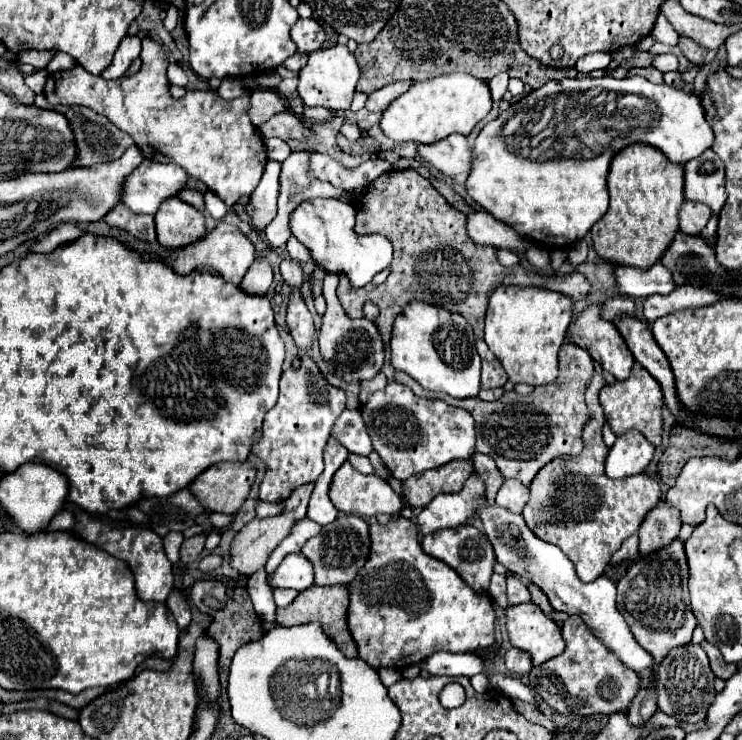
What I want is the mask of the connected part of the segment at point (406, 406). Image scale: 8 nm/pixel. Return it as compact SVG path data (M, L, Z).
M389 383L385 389L375 391L363 405L363 417L367 429L371 429L373 449L399 481L475 453L475 421L469 411L451 407L443 399L417 397L401 383Z

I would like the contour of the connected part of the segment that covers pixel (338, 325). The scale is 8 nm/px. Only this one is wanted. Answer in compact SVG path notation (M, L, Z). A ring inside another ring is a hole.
M329 273L325 277L325 283L323 283L323 297L327 301L327 311L323 315L319 337L317 337L319 349L325 357L325 361L333 363L333 369L335 369L337 377L341 377L345 381L373 379L379 373L379 369L383 365L383 357L385 357L385 347L383 347L381 335L379 335L373 321L347 317L347 313L343 311L339 299L335 295L337 283L339 283L339 279L337 279L335 273Z

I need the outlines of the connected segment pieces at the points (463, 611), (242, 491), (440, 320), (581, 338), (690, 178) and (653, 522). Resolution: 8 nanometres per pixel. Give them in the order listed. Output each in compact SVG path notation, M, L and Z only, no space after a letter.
M405 517L391 519L387 525L371 525L371 557L367 565L359 571L359 577L351 581L351 605L349 605L349 629L359 647L359 657L371 663L373 669L395 667L405 669L425 661L435 651L451 653L473 653L477 649L487 649L495 643L495 607L487 593L477 593L459 575L443 565L443 561L423 553L417 527Z
M217 463L189 483L189 491L211 513L233 515L243 505L255 477L255 467L245 463Z
M415 301L399 313L391 333L391 365L397 371L411 375L423 389L447 393L451 397L475 397L479 393L479 377L481 377L481 357L475 349L475 335L471 325L457 313L449 313L443 307Z
M593 303L593 305L585 307L585 309L571 321L571 325L569 325L569 329L567 329L567 341L571 341L571 343L579 345L581 349L585 349L585 351L593 357L595 363L599 363L605 371L613 373L617 379L627 379L635 359L631 357L631 351L627 349L627 345L625 345L621 333L617 331L617 327L615 327L611 321L603 319L603 317L601 317L601 311L603 311L603 305L601 305L601 303Z
M713 149L691 159L685 167L685 199L705 203L713 213L725 205L725 173L723 161Z
M661 501L643 521L639 529L639 557L649 557L659 549L671 545L679 537L679 513Z

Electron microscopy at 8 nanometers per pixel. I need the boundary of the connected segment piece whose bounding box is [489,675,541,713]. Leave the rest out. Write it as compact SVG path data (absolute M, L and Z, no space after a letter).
M489 675L489 681L493 685L493 689L501 691L503 695L511 697L511 699L521 699L521 701L527 701L531 703L539 713L541 713L541 705L539 701L535 699L533 695L533 689L523 685L519 679L513 679L513 677L503 677L503 675Z

